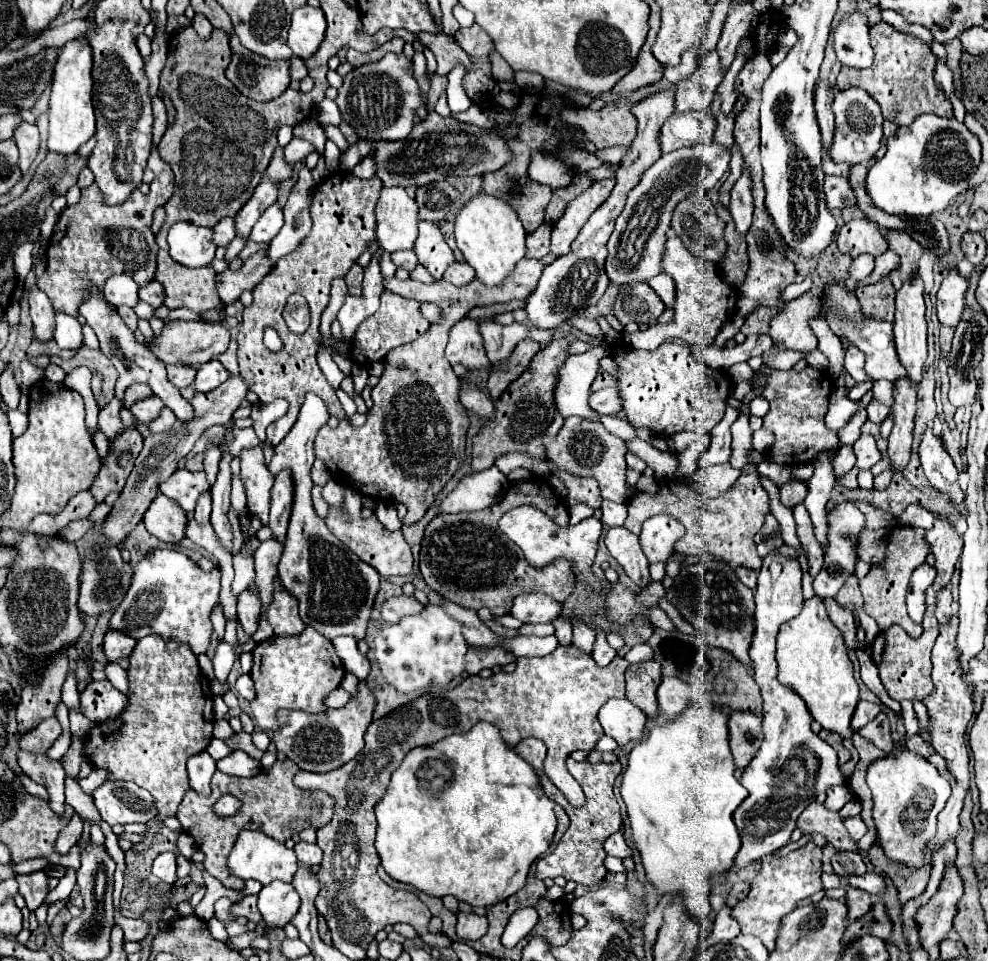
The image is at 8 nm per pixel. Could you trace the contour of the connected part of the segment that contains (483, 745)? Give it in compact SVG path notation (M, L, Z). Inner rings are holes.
M488 721L476 723L468 733L412 749L392 773L388 791L376 805L376 819L376 849L392 879L410 883L434 897L454 895L472 907L488 907L520 891L532 861L548 851L556 831L554 801L544 793L534 767Z

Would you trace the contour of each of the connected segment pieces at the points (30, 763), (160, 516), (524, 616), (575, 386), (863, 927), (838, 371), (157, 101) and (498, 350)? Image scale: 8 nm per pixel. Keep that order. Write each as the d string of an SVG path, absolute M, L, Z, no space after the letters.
M18 749L18 765L30 779L42 783L48 789L50 807L56 813L62 813L64 811L64 777L66 777L62 763L52 761L48 753Z
M162 493L156 495L150 509L144 513L148 533L166 543L178 543L184 537L186 523L186 513L176 505L176 501L164 497Z
M536 593L536 595L516 597L510 613L522 623L552 623L558 617L560 609L562 605L552 601L552 597Z
M596 347L582 355L568 357L564 369L560 369L560 381L556 387L556 405L560 415L572 417L578 415L582 419L600 421L600 413L592 411L588 405L590 385L598 373L598 361L608 357L610 347Z
M874 903L864 917L860 917L858 921L848 923L844 939L852 941L852 939L856 939L856 937L860 937L864 933L880 935L880 939L884 939L884 941L890 939L890 935L892 935L892 921L890 921L886 905Z
M814 319L810 323L814 335L818 337L818 349L828 357L830 365L828 365L828 371L834 373L836 377L840 377L844 373L844 347L840 343L840 339L836 335L832 335L832 331L828 329L826 321L824 319Z
M160 95L152 97L152 109L154 109L154 145L156 145L166 131L166 107Z
M480 319L480 333L484 337L484 347L490 363L502 363L518 341L531 338L537 342L550 343L553 338L553 330L530 331L520 323L512 323L508 327L494 323L492 319Z

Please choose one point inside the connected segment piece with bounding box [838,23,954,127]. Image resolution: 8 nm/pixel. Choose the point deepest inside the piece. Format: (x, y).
(902, 81)

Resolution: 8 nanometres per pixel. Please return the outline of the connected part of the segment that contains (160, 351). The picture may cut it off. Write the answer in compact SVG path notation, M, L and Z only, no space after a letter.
M174 321L166 323L164 333L160 337L154 337L154 345L148 345L164 363L176 363L184 361L184 365L202 365L218 355L222 355L228 349L230 343L230 331L222 323L202 323L202 321Z

